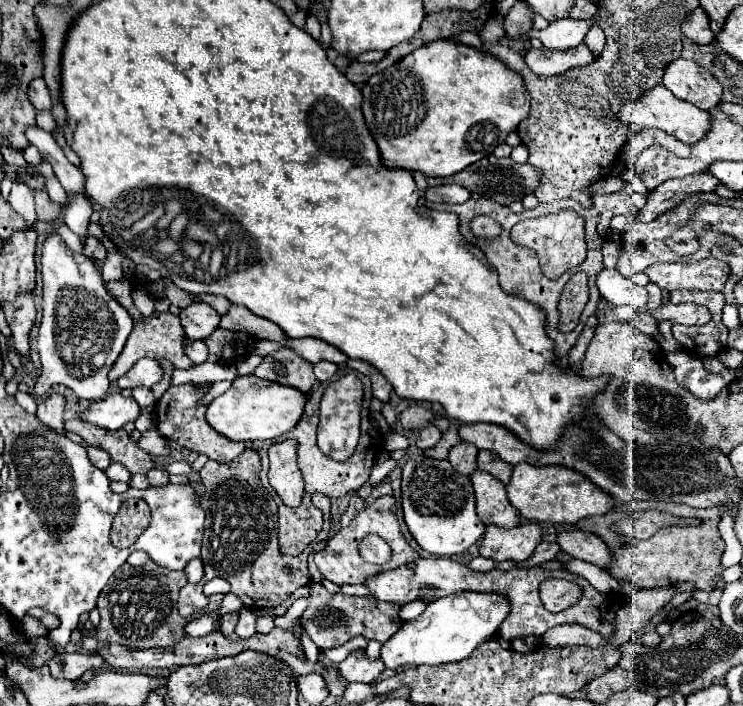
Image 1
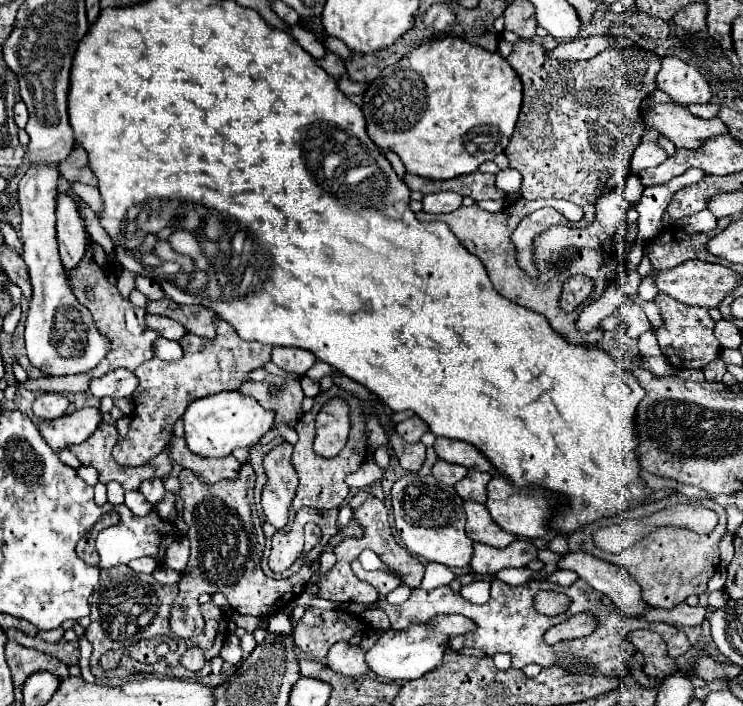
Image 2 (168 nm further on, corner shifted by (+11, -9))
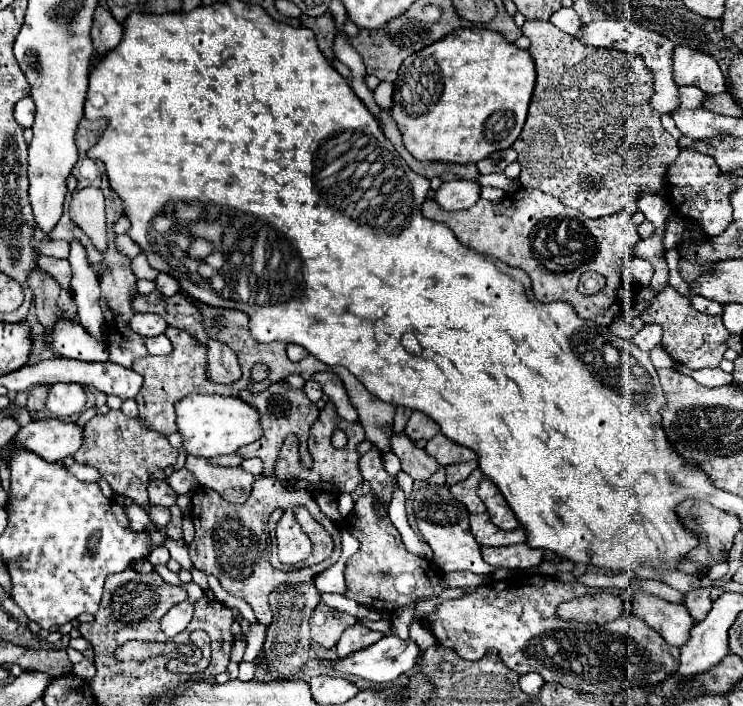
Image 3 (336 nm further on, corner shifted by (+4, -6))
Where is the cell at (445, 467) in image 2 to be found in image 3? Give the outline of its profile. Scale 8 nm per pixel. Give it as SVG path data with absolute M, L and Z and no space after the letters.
M467 461L467 463L447 465L447 467L445 467L445 473L447 473L447 485L455 485L455 483L465 481L473 469L477 469L477 461Z

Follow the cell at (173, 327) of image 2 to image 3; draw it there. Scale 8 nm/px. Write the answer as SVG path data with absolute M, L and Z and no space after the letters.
M135 313L135 317L131 317L129 325L141 337L155 337L167 329L167 323L163 321L163 317L153 315L153 313Z

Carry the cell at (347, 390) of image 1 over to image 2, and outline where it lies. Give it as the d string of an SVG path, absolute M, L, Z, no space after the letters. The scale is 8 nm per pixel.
M330 398L316 416L314 452L334 458L346 444L350 432L350 406L344 398Z

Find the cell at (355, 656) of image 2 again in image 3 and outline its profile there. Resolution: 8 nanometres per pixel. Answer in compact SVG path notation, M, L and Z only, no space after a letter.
M355 623L351 629L345 629L341 639L337 641L335 649L337 649L337 655L339 657L347 657L347 653L355 653L359 649L365 649L369 647L371 643L379 641L383 637L383 633L379 631L371 631L369 627L365 627L363 623Z

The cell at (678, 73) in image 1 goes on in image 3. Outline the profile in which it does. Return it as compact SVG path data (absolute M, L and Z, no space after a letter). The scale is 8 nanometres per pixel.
M677 45L673 55L673 79L677 85L695 85L703 93L727 91L727 81L717 61L703 51Z

